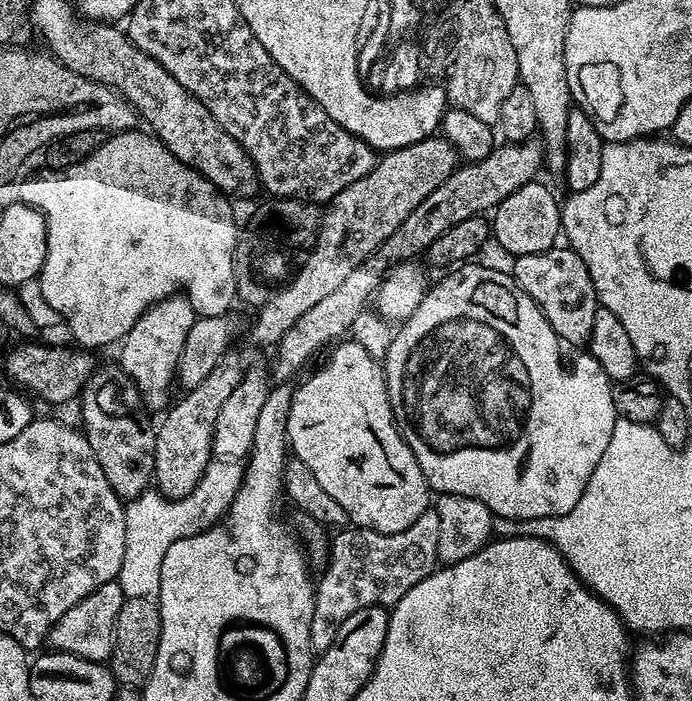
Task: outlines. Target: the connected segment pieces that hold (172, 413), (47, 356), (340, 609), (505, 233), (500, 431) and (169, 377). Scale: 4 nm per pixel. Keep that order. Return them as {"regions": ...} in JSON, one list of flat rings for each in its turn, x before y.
{"regions":[[[236,350,228,351,222,362,218,362,218,366,214,366,214,370,210,370,202,382,198,382,198,386,189,389,176,405,173,403,163,413,164,421,156,428,154,484,169,500,181,500,194,491,203,472,214,459,214,422,218,422,218,413,222,411,226,398,234,394,238,382,242,382,245,371,245,365,240,365,240,356]],[[36,342,16,343,20,344,14,345,4,356,5,370,17,380,15,383,25,393,33,397,36,395,48,404,64,404,72,399,75,401,83,393,85,384,98,367,97,361,92,361,91,351,81,350,76,346,51,348,48,344,32,344]],[[429,510,401,532,375,532,359,526,337,531,330,540,324,577,321,580,319,577,315,585,314,618,310,622,313,653,319,654,328,649,342,622,346,622,350,614,363,608,394,606,410,589,418,586,422,578,436,571,438,529,438,514]],[[533,182,514,190,514,194,507,196,494,209,494,215,490,220,490,232,494,240,497,240,509,252,509,257,544,252,561,239,561,201,559,199,556,201,555,194,546,185,540,183]],[[468,262,449,272,452,272,449,276,444,276,437,284,435,281,431,285,418,310,397,327,400,329,395,329,389,342,389,350,382,359,396,425,404,435,404,441,410,446,429,489,433,493,445,496,474,498,486,505,493,516,501,516,504,520,534,522,538,518,561,516,574,510,574,506,578,506,578,498,582,498,590,482,590,474,594,474,594,466,602,462,602,454,606,454,610,446,610,434,614,434,618,417,612,397,613,381,609,379,606,370,589,354,574,357,569,368,564,365,564,356,560,353,560,348,562,349,560,335,554,330,554,326,550,326,539,304,530,298,528,292,524,292,516,285,516,280,507,271,479,268,476,262]],[[183,294,167,296,162,302,153,304,152,307,144,311,138,318,138,322,134,322,134,326,124,335,124,339,119,345,119,348,121,347,120,360,118,359,119,367,123,368,124,373,136,384,141,399,149,409,155,410,160,407,163,409,169,403,168,391,171,390,172,384,174,388,176,367,182,358,182,348,186,346,186,336,190,334,190,326,194,326,197,319,198,314,192,308,192,303,188,301,187,296]]]}

